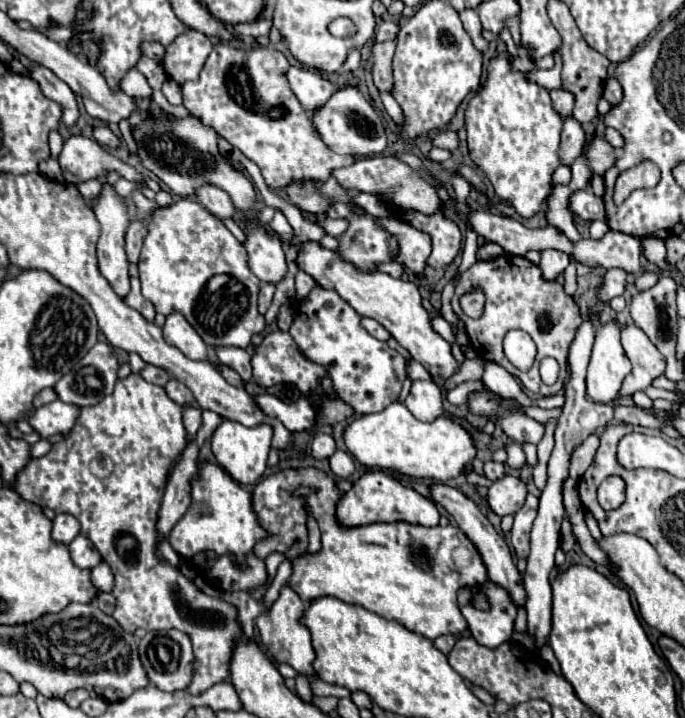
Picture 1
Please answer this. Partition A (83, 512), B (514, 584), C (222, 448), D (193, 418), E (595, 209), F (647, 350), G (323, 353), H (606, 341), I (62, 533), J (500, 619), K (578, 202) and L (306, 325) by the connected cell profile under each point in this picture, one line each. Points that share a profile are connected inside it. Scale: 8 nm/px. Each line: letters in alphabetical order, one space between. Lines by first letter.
A
B
C
D
E K
F
G L
H
I
J

